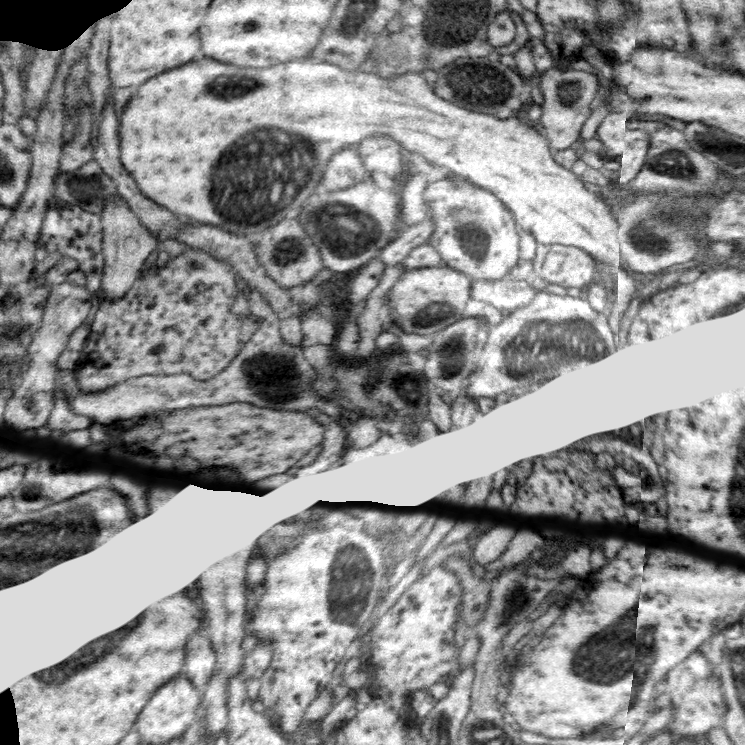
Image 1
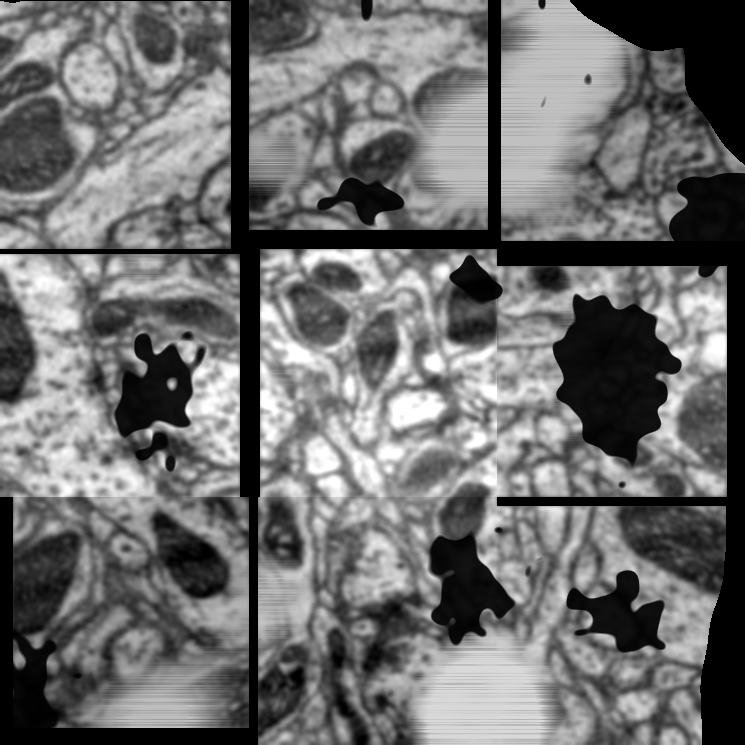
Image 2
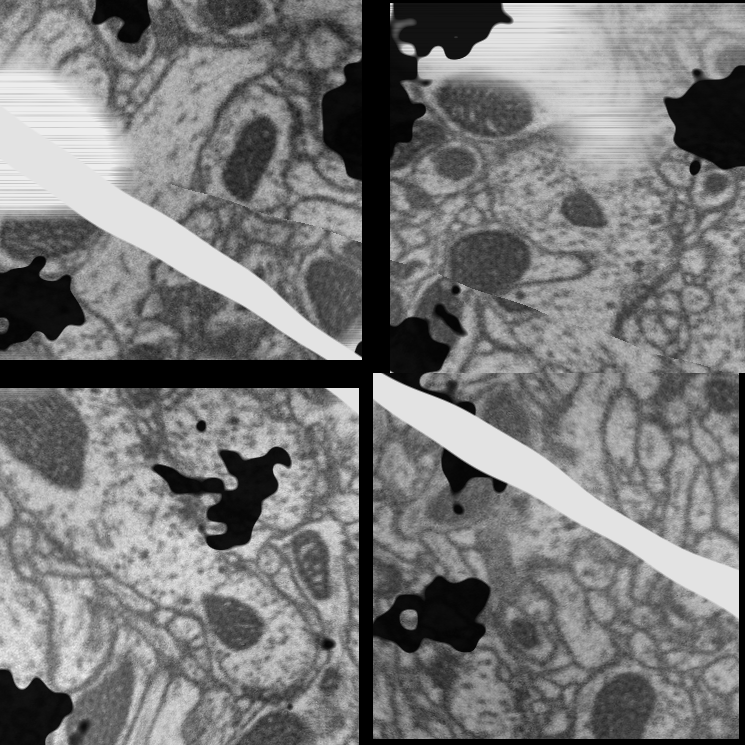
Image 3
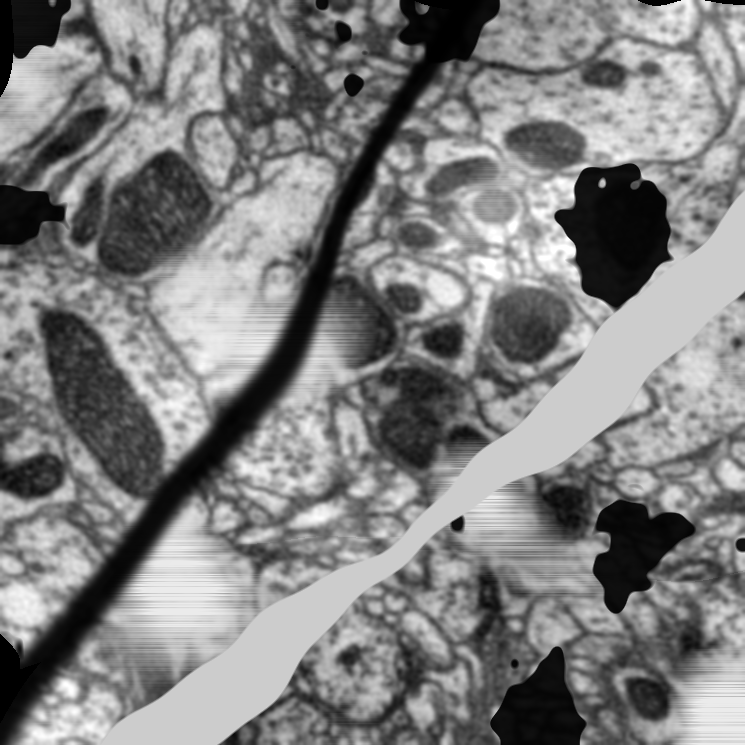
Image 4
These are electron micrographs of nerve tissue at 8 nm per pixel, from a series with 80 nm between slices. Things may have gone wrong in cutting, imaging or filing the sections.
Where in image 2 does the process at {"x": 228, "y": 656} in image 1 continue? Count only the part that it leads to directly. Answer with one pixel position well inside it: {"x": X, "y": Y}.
{"x": 552, "y": 479}

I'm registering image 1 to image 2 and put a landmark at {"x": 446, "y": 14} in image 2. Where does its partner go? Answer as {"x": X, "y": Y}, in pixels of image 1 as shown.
{"x": 284, "y": 65}

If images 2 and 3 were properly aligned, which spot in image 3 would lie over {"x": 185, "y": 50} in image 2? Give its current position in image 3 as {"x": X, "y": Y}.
{"x": 160, "y": 35}

